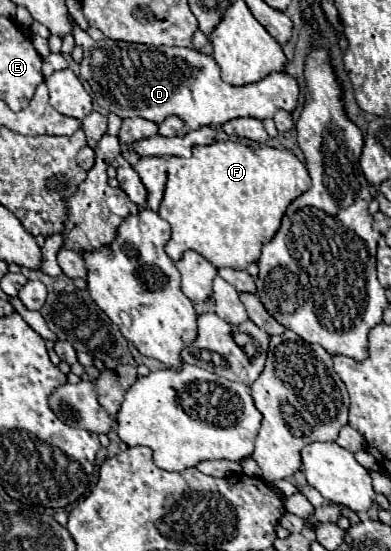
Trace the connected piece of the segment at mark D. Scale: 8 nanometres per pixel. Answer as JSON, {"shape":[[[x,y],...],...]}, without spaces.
{"shape":[[[71,21],[71,23],[73,23],[73,37],[75,37],[77,45],[81,45],[85,51],[85,57],[81,61],[81,79],[89,83],[95,103],[105,111],[117,113],[121,119],[145,117],[149,121],[161,123],[169,115],[179,115],[189,129],[199,129],[199,127],[219,127],[225,121],[237,119],[237,117],[257,117],[263,121],[263,119],[271,119],[273,113],[279,109],[285,109],[291,113],[299,105],[301,87],[299,87],[297,79],[293,79],[285,71],[275,71],[257,83],[235,87],[235,85],[225,83],[219,77],[219,65],[215,63],[215,59],[209,55],[203,55],[197,49],[137,45],[137,43],[111,41],[111,39],[95,41],[75,21]]]}

